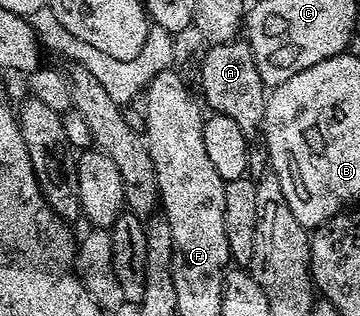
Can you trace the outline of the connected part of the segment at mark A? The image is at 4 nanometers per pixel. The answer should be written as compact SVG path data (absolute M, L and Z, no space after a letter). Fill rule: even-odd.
M236 39L227 43L212 44L201 61L199 81L205 97L204 102L212 112L225 115L239 124L239 129L247 138L248 169L250 178L258 179L268 174L269 154L267 153L265 117L267 88L259 77L254 55L248 42Z

